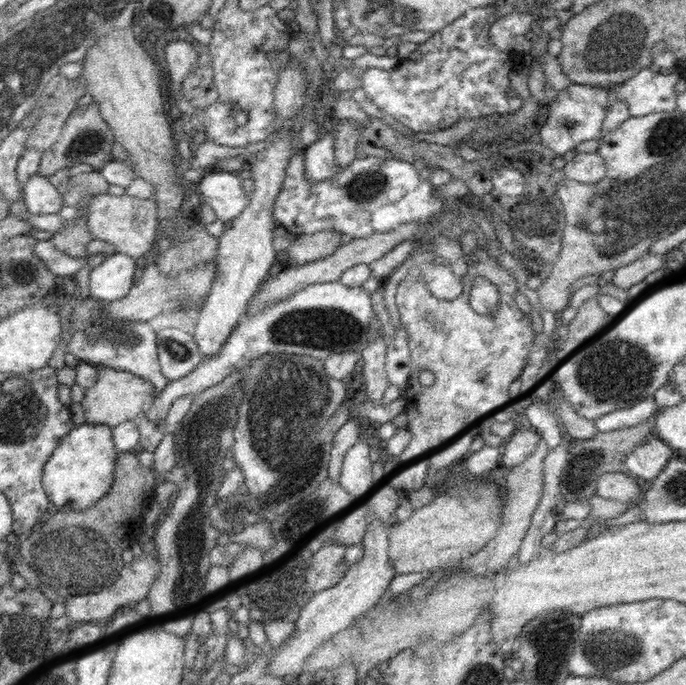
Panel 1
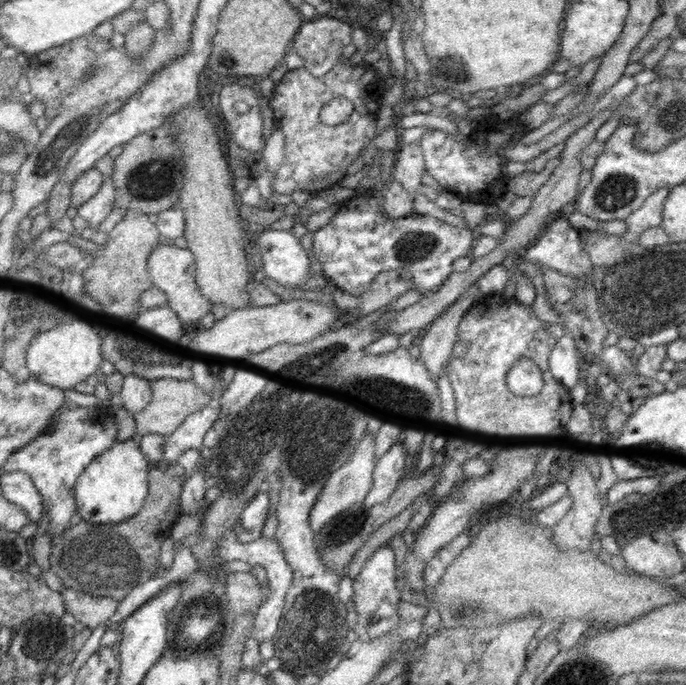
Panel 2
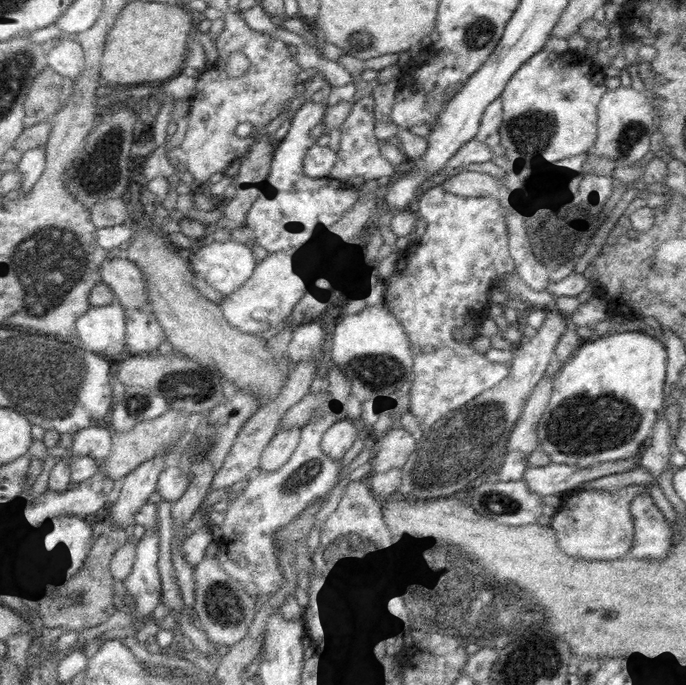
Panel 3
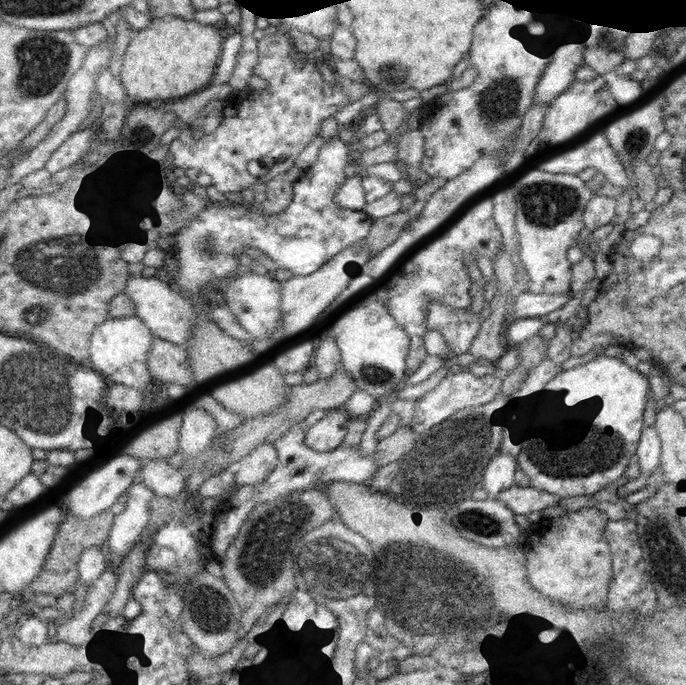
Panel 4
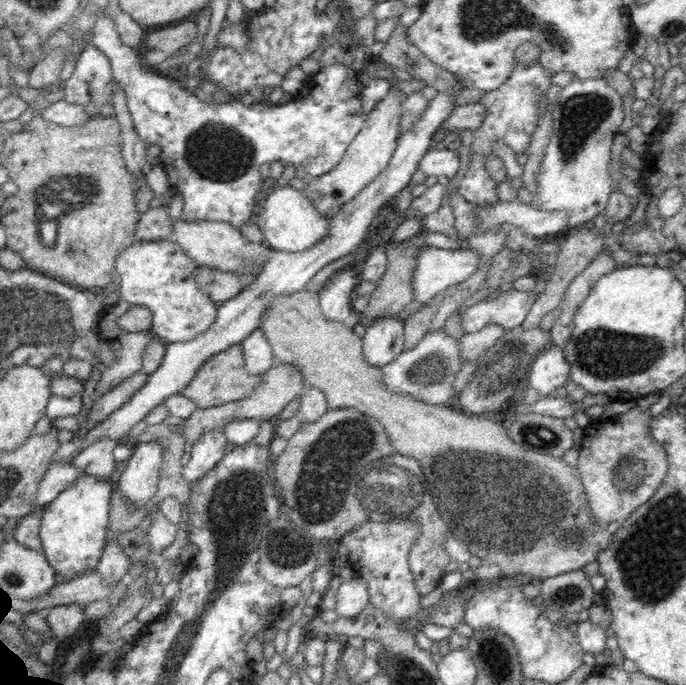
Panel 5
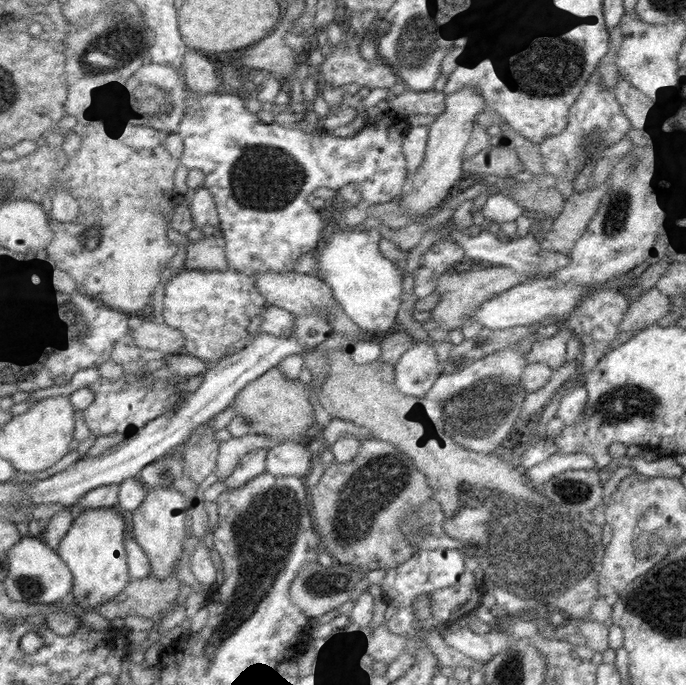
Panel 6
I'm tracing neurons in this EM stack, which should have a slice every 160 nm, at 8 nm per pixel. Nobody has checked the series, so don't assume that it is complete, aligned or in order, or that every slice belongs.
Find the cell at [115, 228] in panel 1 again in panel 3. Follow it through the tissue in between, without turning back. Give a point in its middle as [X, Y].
[143, 333]

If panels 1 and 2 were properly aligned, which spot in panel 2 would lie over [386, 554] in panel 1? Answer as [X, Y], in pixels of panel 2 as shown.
[420, 603]

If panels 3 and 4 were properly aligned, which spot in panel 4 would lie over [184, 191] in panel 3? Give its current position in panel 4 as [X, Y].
[203, 210]

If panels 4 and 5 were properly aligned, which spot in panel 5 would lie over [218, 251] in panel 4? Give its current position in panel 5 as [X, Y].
[230, 159]

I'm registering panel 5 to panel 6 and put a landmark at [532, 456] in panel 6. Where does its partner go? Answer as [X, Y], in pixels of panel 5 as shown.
[500, 411]

